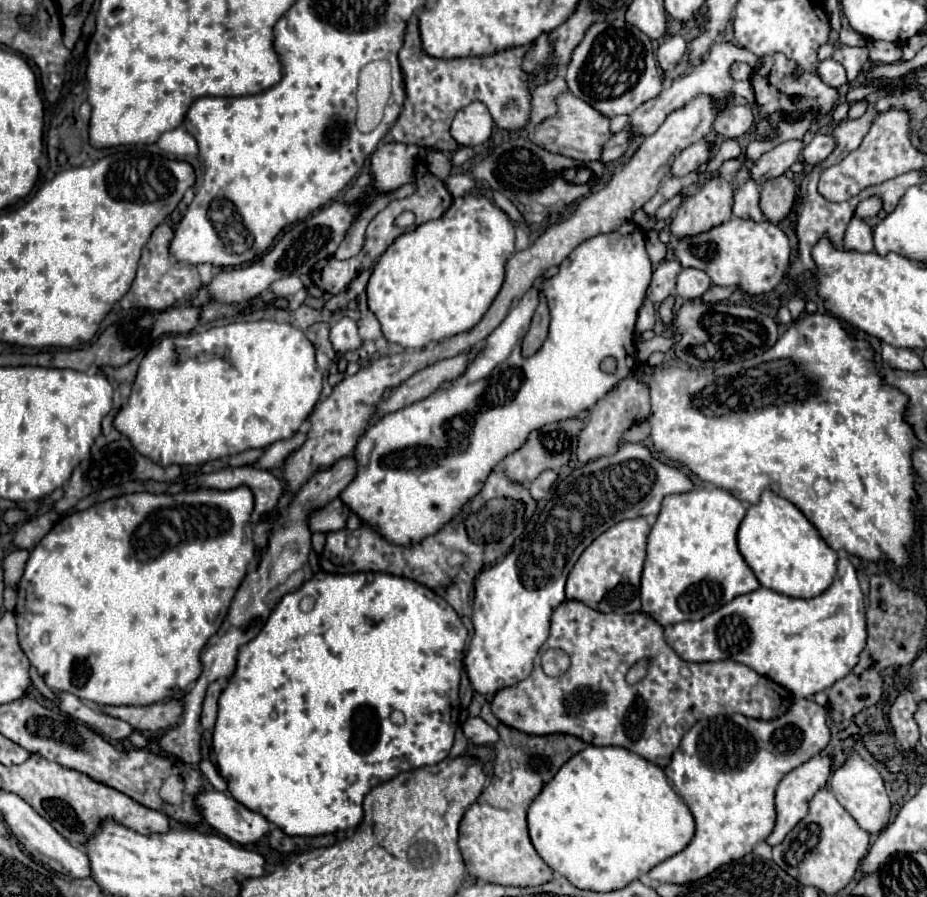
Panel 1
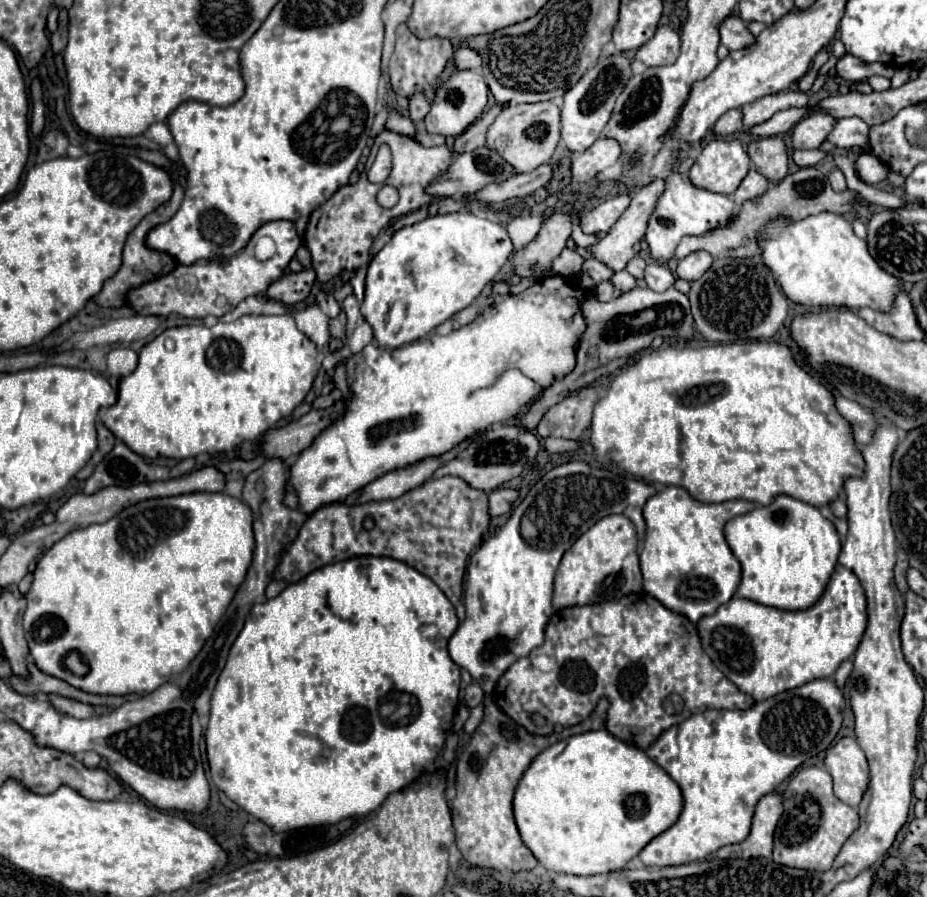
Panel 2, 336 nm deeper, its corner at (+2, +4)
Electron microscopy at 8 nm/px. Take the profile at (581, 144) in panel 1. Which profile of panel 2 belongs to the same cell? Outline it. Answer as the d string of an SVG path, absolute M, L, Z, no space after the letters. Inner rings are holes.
M533 102L533 104L507 104L505 110L497 116L497 120L491 124L487 132L487 146L497 150L515 170L515 174L521 172L533 172L541 164L549 162L557 144L561 140L561 118L559 118L559 108L555 102Z

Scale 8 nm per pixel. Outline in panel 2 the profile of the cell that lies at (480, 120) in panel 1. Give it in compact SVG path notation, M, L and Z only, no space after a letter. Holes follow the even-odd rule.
M459 70L457 74L441 82L439 88L435 90L435 96L431 100L431 110L425 116L427 132L441 136L459 136L461 132L465 132L465 128L469 128L469 124L473 124L473 120L477 120L477 116L481 116L483 108L487 106L487 94L489 88L479 72Z

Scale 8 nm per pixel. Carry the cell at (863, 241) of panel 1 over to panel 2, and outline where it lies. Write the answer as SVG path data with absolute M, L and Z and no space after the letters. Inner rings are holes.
M833 168L833 170L829 172L829 182L831 182L831 188L833 188L835 192L845 192L845 190L847 190L845 176L843 176L843 172L841 172L839 168Z

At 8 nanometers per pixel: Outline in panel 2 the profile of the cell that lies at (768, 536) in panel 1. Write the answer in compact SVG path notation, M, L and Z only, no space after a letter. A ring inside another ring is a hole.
M787 494L777 496L769 506L757 506L747 514L731 518L725 524L725 538L743 568L737 596L781 610L803 610L813 606L821 598L841 552L841 540L833 522L827 520L815 506Z

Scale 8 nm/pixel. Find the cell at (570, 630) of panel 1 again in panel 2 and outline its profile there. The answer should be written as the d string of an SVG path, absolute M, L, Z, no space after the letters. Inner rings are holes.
M649 594L623 596L619 600L593 604L593 606L573 606L557 610L547 628L545 644L535 648L531 656L521 658L513 664L497 682L493 698L495 704L517 724L521 724L531 734L551 734L557 726L575 726L591 716L597 706L599 696L607 696L611 706L607 710L607 730L623 742L629 742L641 750L647 750L661 732L669 730L673 724L683 722L685 718L705 712L705 710L747 710L755 700L741 692L701 648L699 634L695 626L675 612L669 612L659 600ZM537 654L547 654L555 658L555 668L551 672L541 672L531 664L531 658ZM533 714L541 714L547 722L537 726Z

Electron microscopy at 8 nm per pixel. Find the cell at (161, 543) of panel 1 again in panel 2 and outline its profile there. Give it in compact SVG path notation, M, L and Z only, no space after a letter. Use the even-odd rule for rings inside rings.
M193 492L193 494L183 494L183 496L171 496L171 498L153 498L153 500L143 500L139 504L133 504L119 512L115 518L103 522L103 524L91 524L81 530L69 532L65 538L61 538L57 544L53 544L51 550L43 554L43 558L37 562L37 568L33 572L33 584L29 592L25 594L27 598L27 610L23 616L23 628L25 628L25 638L31 650L31 656L45 674L55 676L65 680L67 684L89 692L89 694L131 694L131 692L153 692L159 688L167 678L177 678L179 672L183 672L189 662L197 656L197 652L203 648L205 640L213 634L213 628L217 620L223 616L227 610L235 590L245 578L245 572L251 564L255 548L255 538L253 538L253 516L249 512L249 506L243 504L241 500L227 496L227 494L211 494L211 492ZM71 652L79 654L79 660L87 666L87 672L83 676L75 674L67 664L67 656Z

